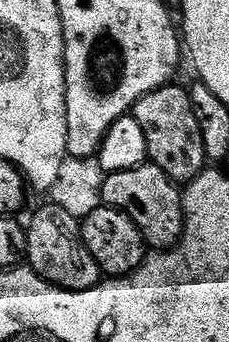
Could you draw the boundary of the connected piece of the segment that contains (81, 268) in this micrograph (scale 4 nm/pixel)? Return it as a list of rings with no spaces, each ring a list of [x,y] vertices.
[[[45,202],[35,210],[24,224],[26,230],[25,263],[41,280],[55,284],[58,288],[67,288],[75,292],[91,288],[99,283],[100,273],[88,246],[84,246],[82,225],[79,217],[73,216],[62,206]]]

